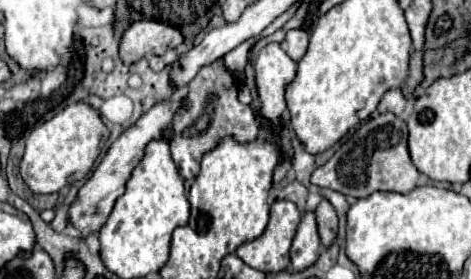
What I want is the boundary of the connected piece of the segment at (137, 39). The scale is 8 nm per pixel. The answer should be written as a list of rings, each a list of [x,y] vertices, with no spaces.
[[[135,21],[131,23],[119,43],[119,57],[125,65],[131,65],[145,57],[145,53],[163,55],[167,49],[173,49],[183,43],[179,29],[159,23],[159,21]]]

